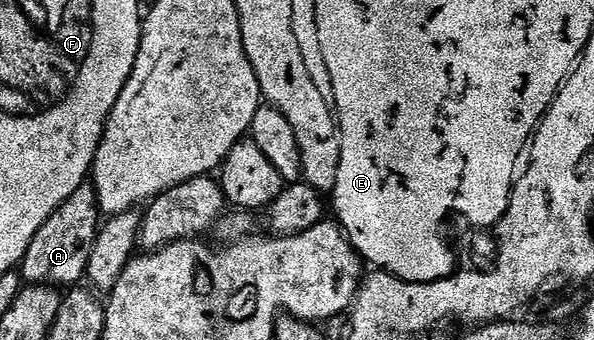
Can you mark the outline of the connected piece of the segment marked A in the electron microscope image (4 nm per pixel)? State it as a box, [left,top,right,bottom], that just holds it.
[19,184,100,288]

